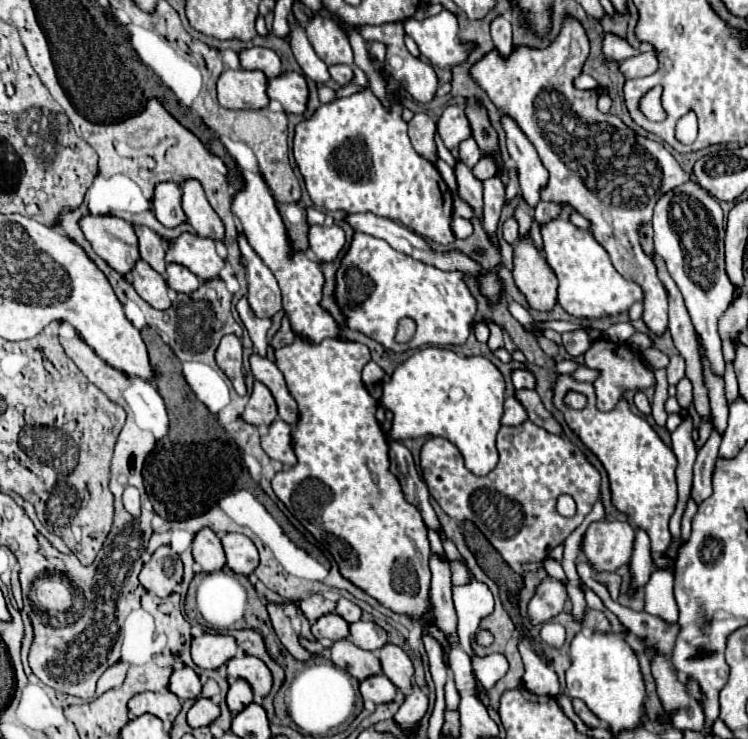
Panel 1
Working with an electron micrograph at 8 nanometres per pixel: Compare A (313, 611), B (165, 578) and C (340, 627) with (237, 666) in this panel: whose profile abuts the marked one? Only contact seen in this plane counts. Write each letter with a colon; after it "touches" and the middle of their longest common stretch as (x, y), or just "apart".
A: apart
B: apart
C: apart

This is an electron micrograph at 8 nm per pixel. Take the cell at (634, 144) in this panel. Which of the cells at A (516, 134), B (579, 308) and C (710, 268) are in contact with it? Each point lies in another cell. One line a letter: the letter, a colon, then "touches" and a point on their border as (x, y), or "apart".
A: touches (533, 147)
B: touches (613, 264)
C: touches (663, 195)

